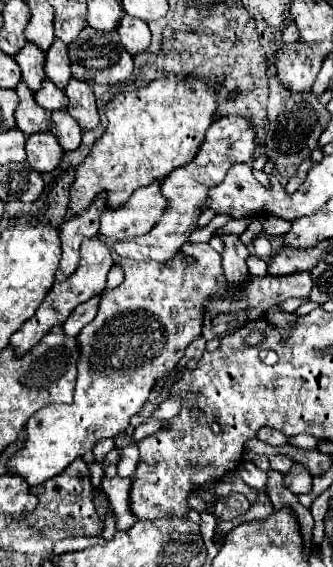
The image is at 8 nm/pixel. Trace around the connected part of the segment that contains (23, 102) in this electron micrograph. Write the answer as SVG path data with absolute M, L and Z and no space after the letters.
M20 82L16 86L16 94L20 98L20 104L16 108L16 126L28 136L50 130L50 124L52 124L50 114L36 104L34 92L24 82Z

